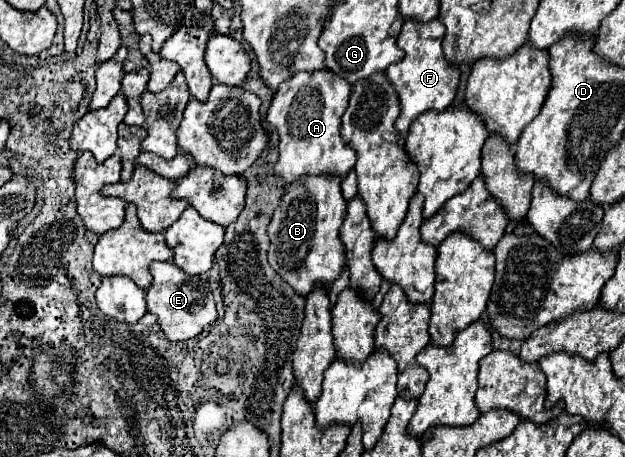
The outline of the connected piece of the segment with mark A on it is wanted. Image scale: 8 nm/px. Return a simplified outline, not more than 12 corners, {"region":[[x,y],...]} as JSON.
{"region":[[329,70],[279,86],[275,176],[353,170],[339,134],[351,86]]}

